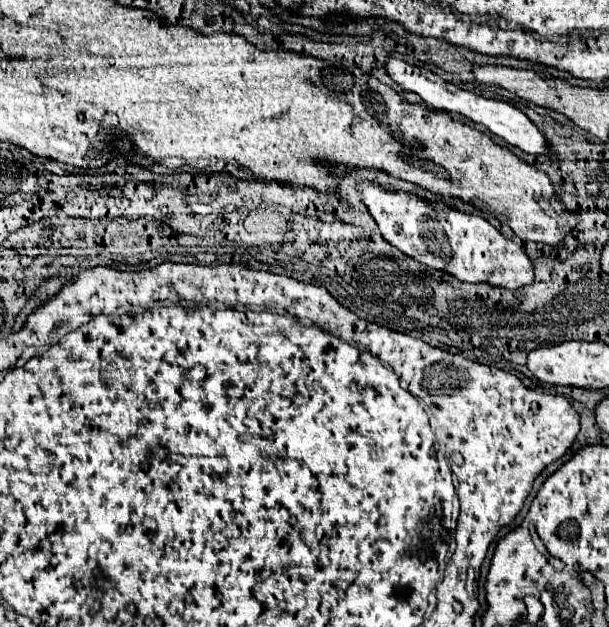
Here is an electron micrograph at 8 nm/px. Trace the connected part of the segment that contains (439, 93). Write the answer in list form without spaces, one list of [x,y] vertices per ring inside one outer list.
[[[388,59],[386,65],[384,65],[384,69],[386,69],[386,73],[390,75],[392,81],[396,81],[402,89],[412,91],[412,93],[416,93],[418,97],[422,97],[422,101],[424,101],[426,105],[430,105],[432,109],[444,111],[444,113],[450,113],[450,115],[462,115],[462,117],[474,121],[476,125],[484,127],[486,131],[494,133],[496,137],[504,139],[506,143],[510,143],[510,145],[514,145],[514,147],[526,151],[526,153],[534,153],[534,155],[538,155],[538,153],[548,153],[548,155],[552,155],[552,151],[546,147],[544,135],[536,129],[536,125],[534,125],[520,109],[512,107],[510,103],[486,99],[486,97],[482,97],[482,95],[464,91],[464,89],[460,89],[458,85],[452,85],[452,83],[440,79],[440,77],[434,75],[432,71],[414,67],[414,65],[410,65],[410,63],[406,63],[406,61],[400,61],[400,59]]]

